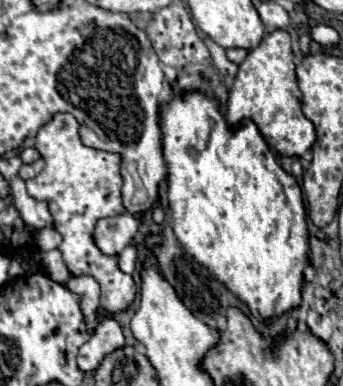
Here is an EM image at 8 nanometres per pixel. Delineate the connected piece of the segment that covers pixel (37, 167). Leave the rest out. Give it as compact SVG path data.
M40 158L40 160L36 160L34 164L24 164L22 168L20 168L20 176L24 178L24 180L28 180L28 178L34 178L40 170L44 168L44 160Z

